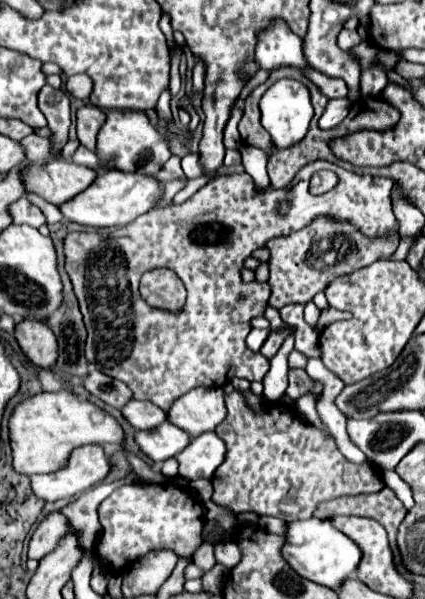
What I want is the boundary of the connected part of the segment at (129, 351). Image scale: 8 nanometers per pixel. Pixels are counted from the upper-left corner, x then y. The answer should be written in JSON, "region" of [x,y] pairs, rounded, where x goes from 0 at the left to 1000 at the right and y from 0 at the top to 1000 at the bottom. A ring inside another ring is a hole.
{"region":[[[744,267],[720,274],[687,301],[678,314],[645,317],[626,314],[616,321],[602,317],[598,301],[588,290],[532,290],[513,294],[499,304],[489,304],[480,314],[471,314],[447,334],[438,334],[424,344],[381,344],[362,347],[362,354],[348,354],[315,371],[245,391],[245,387],[165,387],[151,397],[151,447],[169,467],[174,491],[188,504],[188,521],[198,528],[198,541],[207,551],[202,568],[202,598],[226,604],[226,611],[278,634],[292,634],[311,651],[320,668],[353,668],[381,684],[400,684],[405,671],[438,658],[442,651],[461,644],[480,648],[513,648],[536,641],[551,628],[579,631],[588,638],[607,634],[616,638],[621,624],[631,621],[635,608],[616,591],[602,591],[584,584],[579,561],[588,554],[588,534],[598,528],[621,524],[621,511],[631,508],[635,481],[631,474],[607,474],[602,467],[588,474],[574,474],[565,464],[565,451],[574,434],[602,417],[616,414],[631,401],[654,394],[678,394],[687,387],[701,387],[734,374],[748,361],[776,361],[791,371],[824,371],[838,377],[856,394],[889,397],[908,394],[913,387],[936,387],[932,364],[922,361],[922,301],[899,294],[866,294],[866,290],[838,290],[824,284],[809,284],[781,270]],[[744,284],[781,284],[800,294],[800,311],[791,311],[781,321],[767,321],[758,327],[734,327],[725,321],[729,294]],[[659,334],[682,334],[687,347],[678,361],[649,361],[649,341]],[[268,434],[282,441],[292,454],[296,437],[296,464],[301,477],[296,484],[282,481],[282,471],[268,461]],[[358,447],[405,447],[433,471],[442,484],[442,497],[433,508],[433,518],[424,521],[386,521],[353,514],[339,497],[325,487],[325,464]],[[202,461],[231,461],[231,474],[207,474],[202,481]]]}

